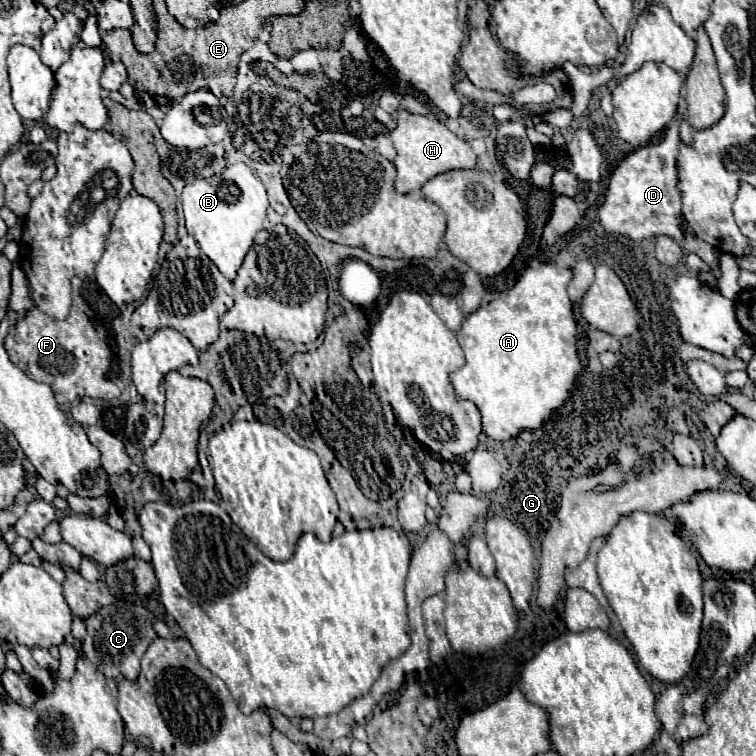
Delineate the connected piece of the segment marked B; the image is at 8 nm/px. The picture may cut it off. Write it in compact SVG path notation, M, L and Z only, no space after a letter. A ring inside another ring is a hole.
M232 164L218 176L186 184L182 190L182 208L186 228L196 238L200 250L228 280L234 280L254 236L264 228L268 196L260 178L246 164Z

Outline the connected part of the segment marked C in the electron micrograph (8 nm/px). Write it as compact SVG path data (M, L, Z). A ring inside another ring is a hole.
M116 600L110 606L100 608L92 618L86 620L86 638L82 642L84 656L106 676L112 680L126 678L136 680L140 672L140 660L152 640L158 636L152 628L152 614L142 604L132 604L124 600Z

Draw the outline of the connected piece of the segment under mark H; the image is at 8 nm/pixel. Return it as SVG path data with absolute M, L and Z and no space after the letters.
M406 110L398 112L398 126L390 134L394 148L396 148L396 180L394 190L398 194L410 194L418 192L430 178L448 172L448 170L464 170L476 166L476 154L472 152L470 144L460 140L456 134L452 134L444 123L436 117L410 114Z

